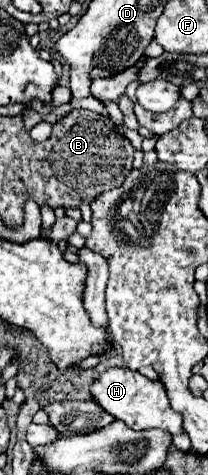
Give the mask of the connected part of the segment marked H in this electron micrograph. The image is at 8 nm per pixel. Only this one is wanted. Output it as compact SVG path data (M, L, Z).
M106 369L92 385L90 385L92 399L114 419L124 421L130 429L142 431L142 429L164 429L172 435L178 435L184 431L182 427L182 415L170 409L170 401L166 397L166 391L162 389L160 381L150 381L138 371L132 369Z

